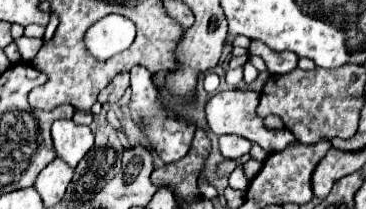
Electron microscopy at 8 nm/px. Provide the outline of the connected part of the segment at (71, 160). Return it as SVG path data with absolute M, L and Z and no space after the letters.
M57 119L53 123L53 143L57 157L75 167L93 147L93 133L87 125L77 125L73 119Z

